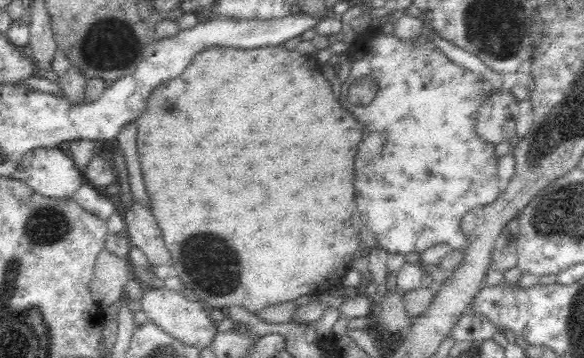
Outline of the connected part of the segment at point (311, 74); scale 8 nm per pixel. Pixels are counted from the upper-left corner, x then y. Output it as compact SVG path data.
M283 44L270 47L261 47L254 49L238 49L233 47L210 46L200 50L193 60L187 65L187 68L175 78L161 83L155 90L151 91L148 96L145 112L137 119L137 153L139 154L139 162L141 166L142 177L144 180L145 190L150 199L150 208L157 226L163 233L163 242L170 254L170 264L172 266L172 274L177 275L181 282L190 288L194 295L206 303L208 308L226 309L232 306L242 306L243 308L255 313L267 306L279 304L281 302L293 301L300 296L319 295L325 291L329 291L341 284L342 276L350 269L353 262L353 253L361 245L359 239L359 230L361 230L362 218L353 198L355 198L355 188L353 188L353 162L355 162L355 154L357 154L357 146L361 142L361 134L363 128L361 124L339 104L339 100L333 96L331 92L331 83L323 77L321 73L321 64L317 61L316 54L303 55L297 49L289 50Z

